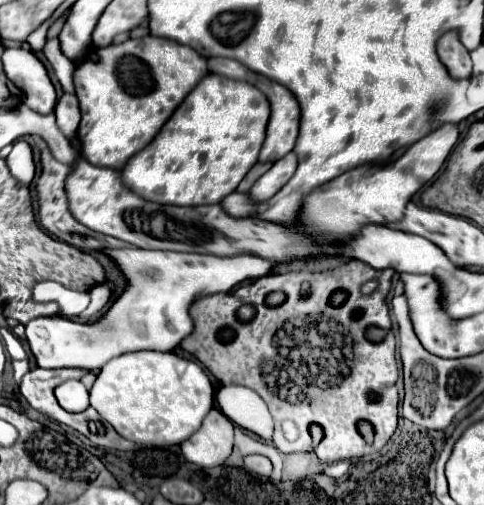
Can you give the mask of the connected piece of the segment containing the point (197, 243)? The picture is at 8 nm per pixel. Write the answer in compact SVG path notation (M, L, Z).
M454 123L440 127L438 131L426 135L418 143L414 143L398 161L388 165L360 165L320 189L312 191L304 199L302 207L302 227L288 229L258 217L232 219L228 217L220 205L208 207L176 207L176 205L160 205L152 201L144 201L134 191L130 191L122 179L120 171L94 167L80 153L80 139L74 135L70 145L78 151L76 161L66 177L64 189L68 197L68 209L74 219L86 225L92 231L112 235L140 249L170 249L170 251L188 251L188 253L208 253L230 257L238 253L250 253L258 257L266 257L274 263L282 263L296 257L332 257L336 253L332 247L320 251L316 243L326 241L342 241L344 237L352 237L366 223L394 223L404 215L406 203L412 195L428 183L442 163L446 161L450 149L458 141L458 127Z

